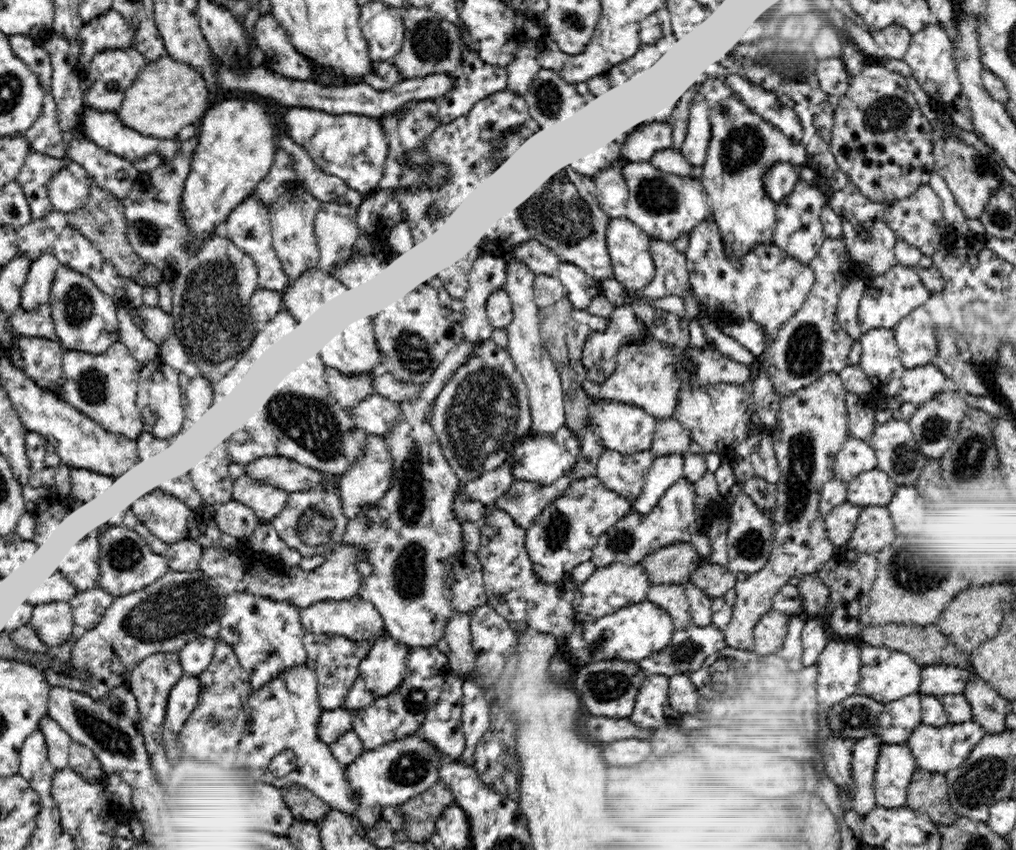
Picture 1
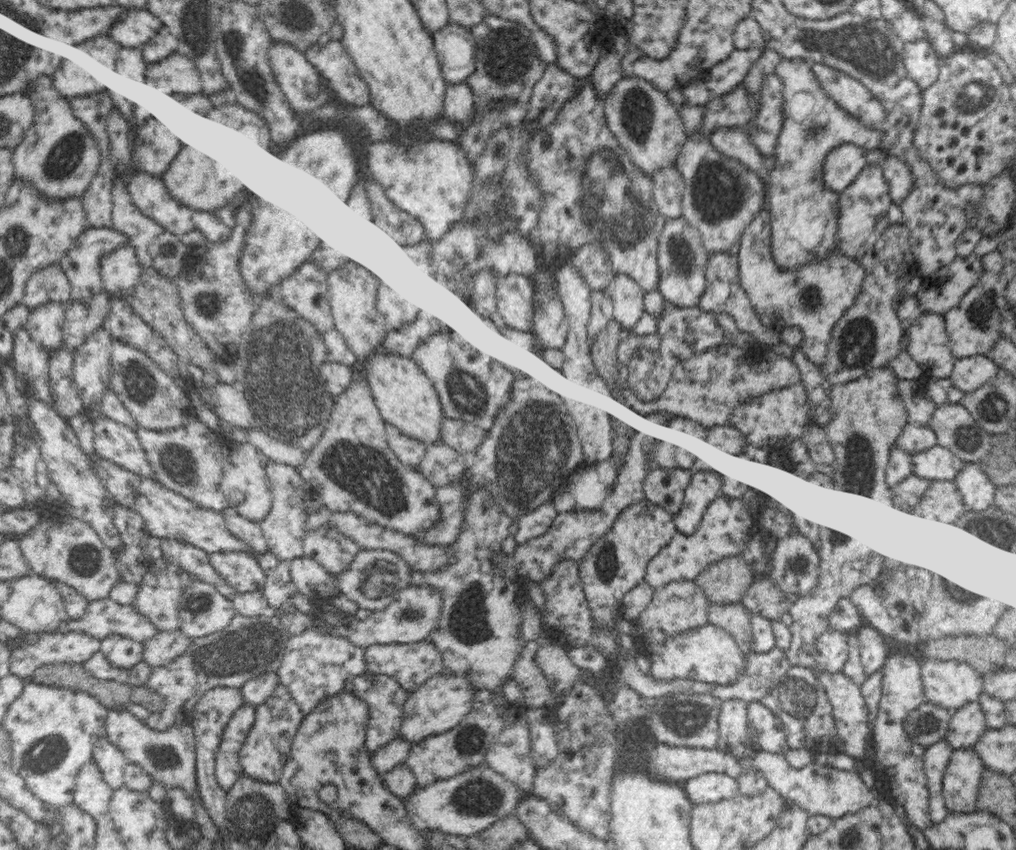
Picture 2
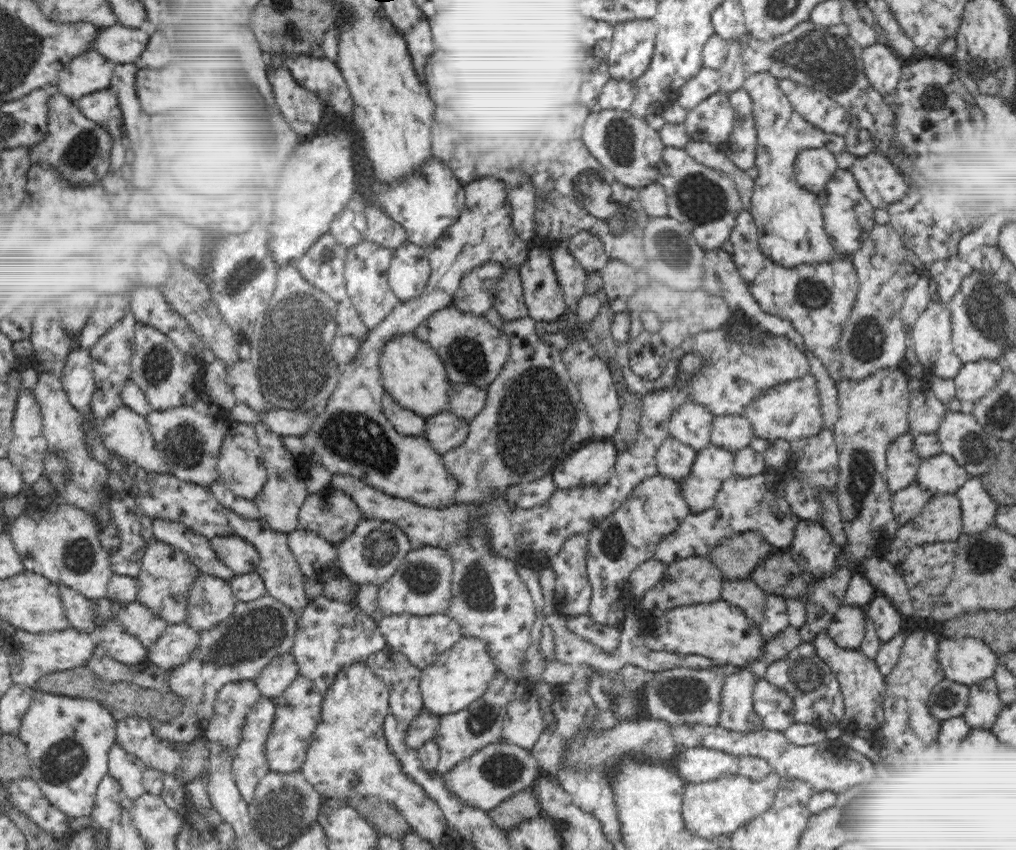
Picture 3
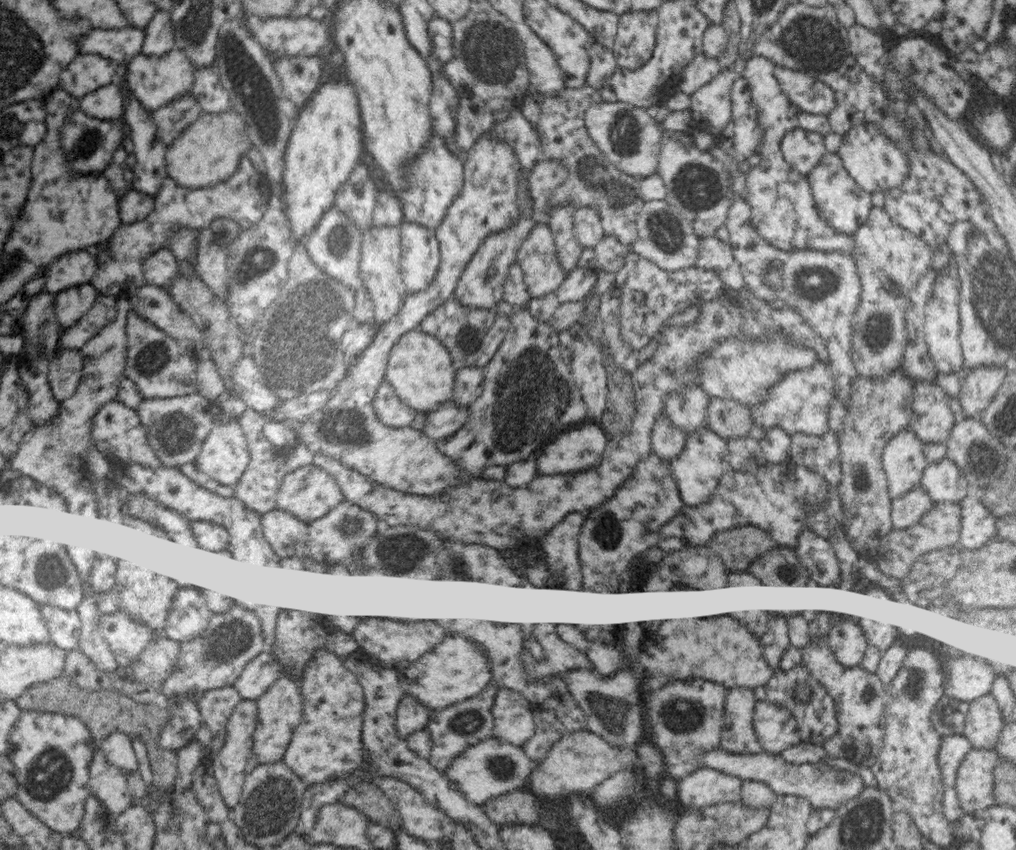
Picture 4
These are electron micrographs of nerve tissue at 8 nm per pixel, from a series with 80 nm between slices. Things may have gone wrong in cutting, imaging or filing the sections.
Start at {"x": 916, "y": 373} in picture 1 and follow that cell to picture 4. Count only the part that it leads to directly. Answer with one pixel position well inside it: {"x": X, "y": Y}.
{"x": 975, "y": 393}

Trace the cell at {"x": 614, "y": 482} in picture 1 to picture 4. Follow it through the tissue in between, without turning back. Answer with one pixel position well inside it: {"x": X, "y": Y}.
{"x": 667, "y": 440}

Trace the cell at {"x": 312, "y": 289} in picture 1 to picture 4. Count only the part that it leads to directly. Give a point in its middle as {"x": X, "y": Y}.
{"x": 418, "y": 367}

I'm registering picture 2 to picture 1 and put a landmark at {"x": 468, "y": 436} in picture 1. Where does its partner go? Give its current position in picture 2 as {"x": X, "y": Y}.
{"x": 523, "y": 475}

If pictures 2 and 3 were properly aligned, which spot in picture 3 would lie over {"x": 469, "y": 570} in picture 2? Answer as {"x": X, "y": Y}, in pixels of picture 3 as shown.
{"x": 475, "y": 537}

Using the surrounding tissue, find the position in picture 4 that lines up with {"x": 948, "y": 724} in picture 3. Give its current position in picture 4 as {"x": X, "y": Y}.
{"x": 948, "y": 741}

